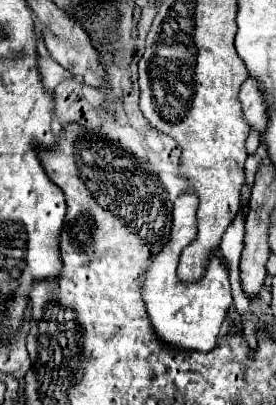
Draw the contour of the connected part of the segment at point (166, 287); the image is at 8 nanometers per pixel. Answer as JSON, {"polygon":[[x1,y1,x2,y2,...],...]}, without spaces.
{"polygon":[[190,189,182,191,182,195,176,197,172,211,170,241,150,265,142,295,146,301,152,327,162,341,178,349,210,351,216,347,220,325,226,317,228,307,232,305,232,291,228,283,228,269,224,265,224,257,220,251,210,253,208,265,204,267,204,275,198,281,182,281,176,273,182,249,196,239,196,209,198,209,198,195,192,193]]}

